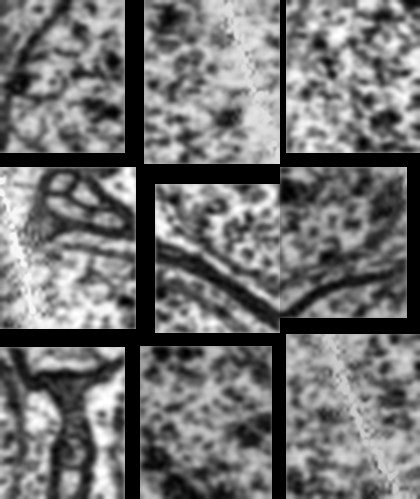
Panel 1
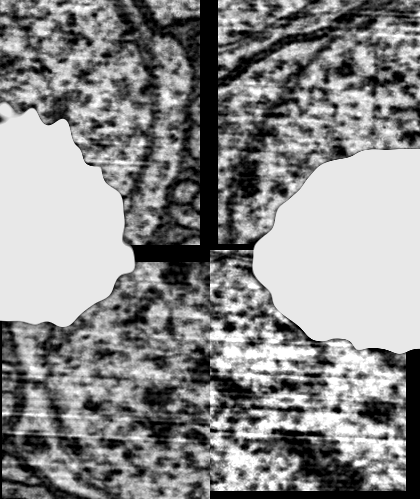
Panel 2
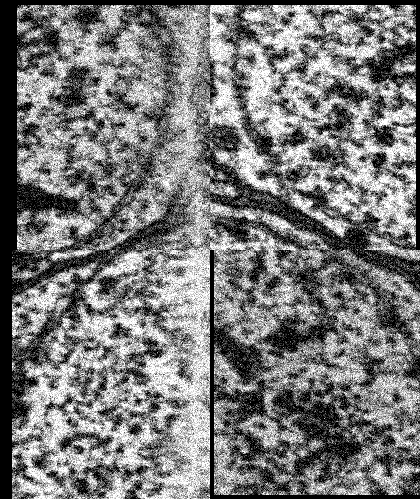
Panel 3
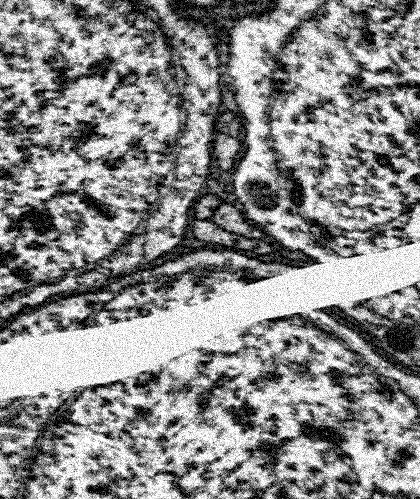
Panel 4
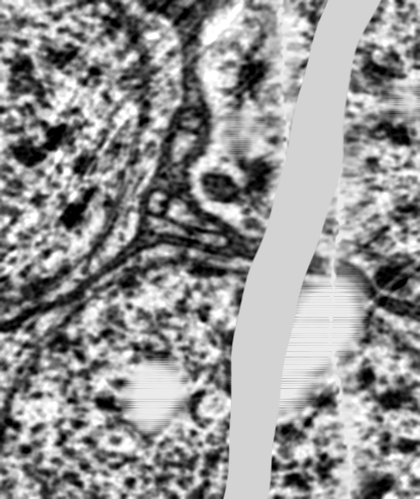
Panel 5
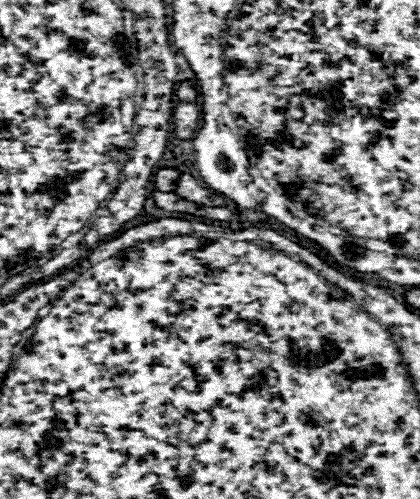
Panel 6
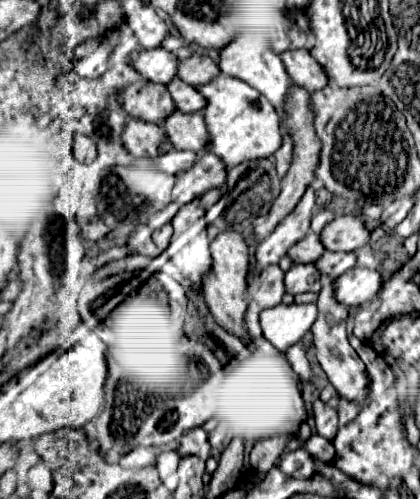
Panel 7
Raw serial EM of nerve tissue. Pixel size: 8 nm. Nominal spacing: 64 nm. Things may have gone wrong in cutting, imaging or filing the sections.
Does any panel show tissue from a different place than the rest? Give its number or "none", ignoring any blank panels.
7

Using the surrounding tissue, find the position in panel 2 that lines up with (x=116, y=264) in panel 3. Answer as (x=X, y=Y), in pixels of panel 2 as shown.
(x=341, y=40)

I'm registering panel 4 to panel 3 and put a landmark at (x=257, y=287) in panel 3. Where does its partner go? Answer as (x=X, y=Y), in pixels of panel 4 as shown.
(x=288, y=379)

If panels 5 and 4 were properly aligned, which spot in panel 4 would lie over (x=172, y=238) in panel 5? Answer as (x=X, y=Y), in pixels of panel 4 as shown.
(x=219, y=247)

